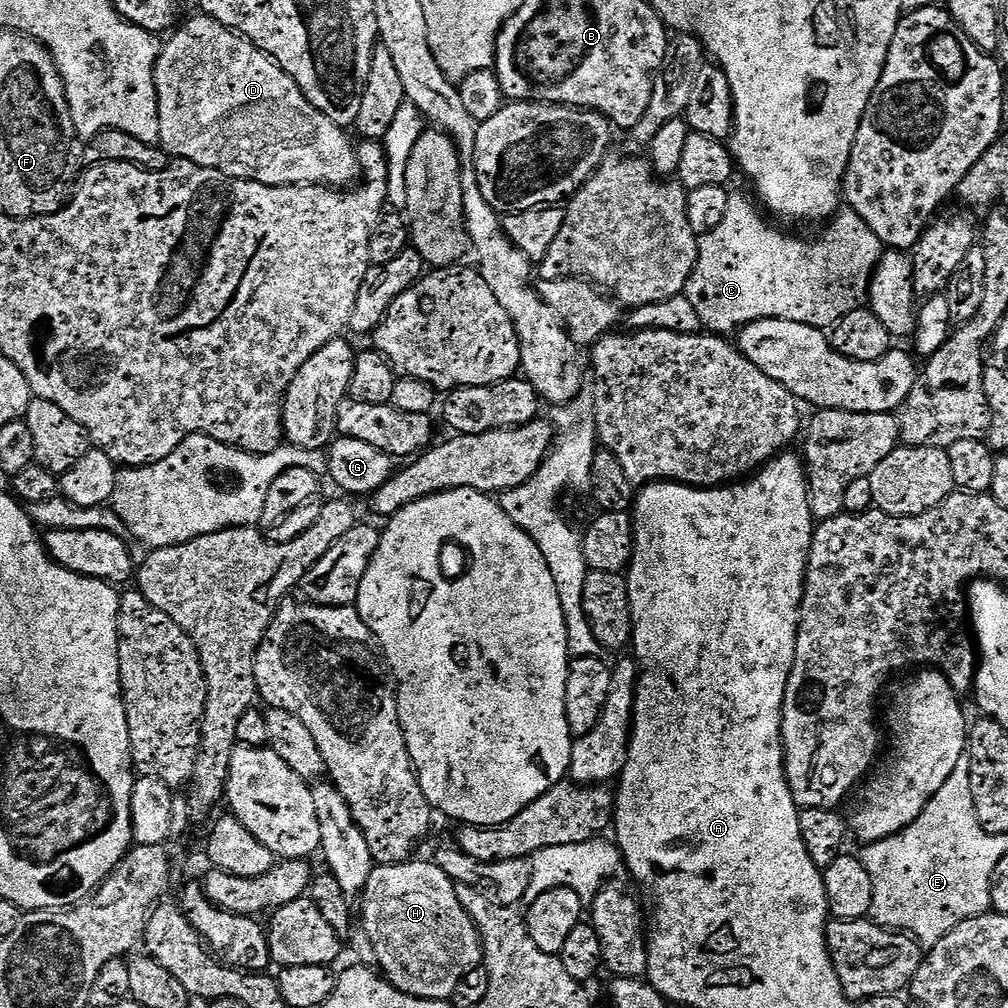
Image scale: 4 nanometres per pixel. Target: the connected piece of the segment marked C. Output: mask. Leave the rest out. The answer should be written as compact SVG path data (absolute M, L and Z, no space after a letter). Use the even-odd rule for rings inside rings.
M736 194L729 195L726 218L722 218L714 230L699 237L696 265L682 296L688 299L693 314L700 319L701 329L712 334L732 334L755 320L785 320L828 330L865 303L872 270L878 266L886 249L878 234L874 234L874 230L870 230L870 226L858 218L855 210L841 207L831 217L827 225L829 228L817 240L803 240L800 236L787 236L782 229L767 224L764 221L765 213L749 200Z

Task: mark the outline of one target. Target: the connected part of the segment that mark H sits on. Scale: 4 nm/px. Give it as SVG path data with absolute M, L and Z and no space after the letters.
M416 858L406 864L373 867L358 903L358 920L364 923L362 930L372 943L379 971L399 992L427 1000L448 1000L458 986L458 978L481 963L480 937L458 902L456 884L434 862L423 864Z

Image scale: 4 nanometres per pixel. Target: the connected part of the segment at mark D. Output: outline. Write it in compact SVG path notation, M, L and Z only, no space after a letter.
M196 14L193 20L188 20L179 25L167 37L168 45L165 43L160 49L160 57L156 59L156 101L158 102L158 114L160 115L160 144L169 157L189 160L203 168L213 168L227 176L233 176L239 180L253 180L259 184L270 186L282 186L283 184L323 184L325 188L337 190L347 189L355 185L358 180L358 161L356 148L348 141L349 133L340 128L326 114L322 114L302 94L302 90L283 70L276 65L271 56L261 52L255 44L241 36L240 33L232 31L226 25L217 20L211 20L209 16Z

